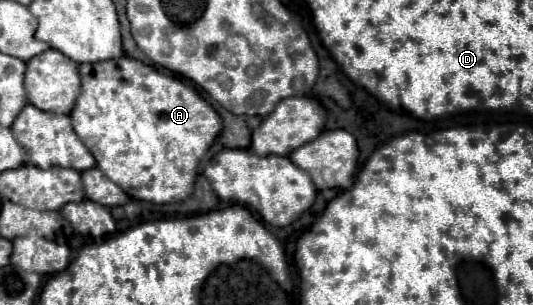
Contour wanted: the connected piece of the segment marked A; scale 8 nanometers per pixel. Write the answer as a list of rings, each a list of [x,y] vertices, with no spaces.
[[[126,55],[112,61],[84,63],[80,65],[80,77],[82,93],[70,113],[70,119],[76,135],[94,155],[96,167],[106,173],[110,181],[122,187],[128,197],[138,201],[178,203],[190,197],[194,191],[198,163],[222,129],[222,119],[212,105],[176,76],[159,72]]]

